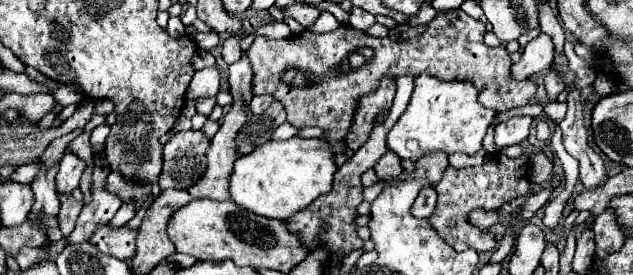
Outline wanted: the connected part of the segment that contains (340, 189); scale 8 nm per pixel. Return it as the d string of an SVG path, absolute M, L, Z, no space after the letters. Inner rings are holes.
M413 75L399 77L397 79L397 95L395 95L395 101L393 101L393 107L391 107L389 115L385 117L383 123L373 127L369 141L345 165L341 165L341 169L335 173L335 181L333 181L331 193L319 197L317 201L313 201L313 205L305 207L301 213L295 213L291 217L291 221L289 219L285 221L285 225L287 225L287 229L291 233L299 233L299 239L305 245L305 249L309 249L309 253L313 253L317 247L325 247L333 255L337 255L337 253L349 255L355 249L363 249L363 239L357 237L357 225L355 225L355 219L359 217L357 207L363 203L361 175L367 169L371 169L381 155L387 153L385 137L387 137L389 129L397 123L397 119L403 115L403 111L407 109L411 93L413 93Z

